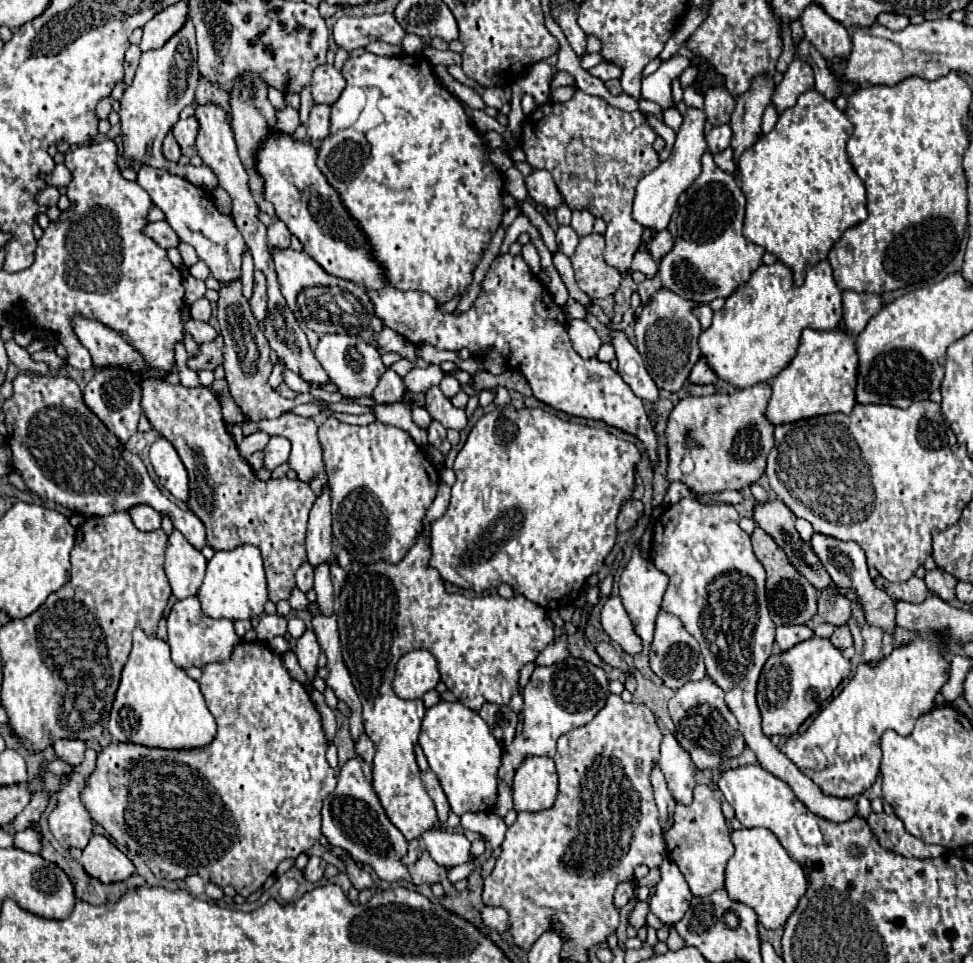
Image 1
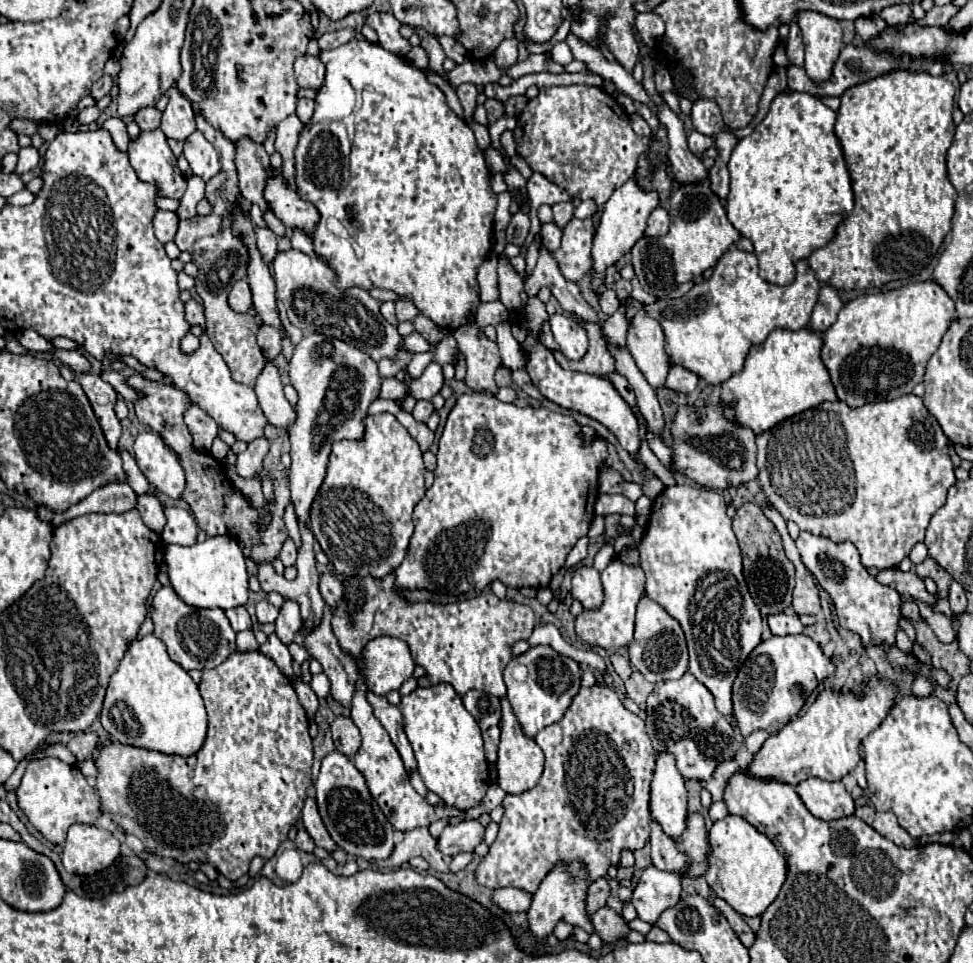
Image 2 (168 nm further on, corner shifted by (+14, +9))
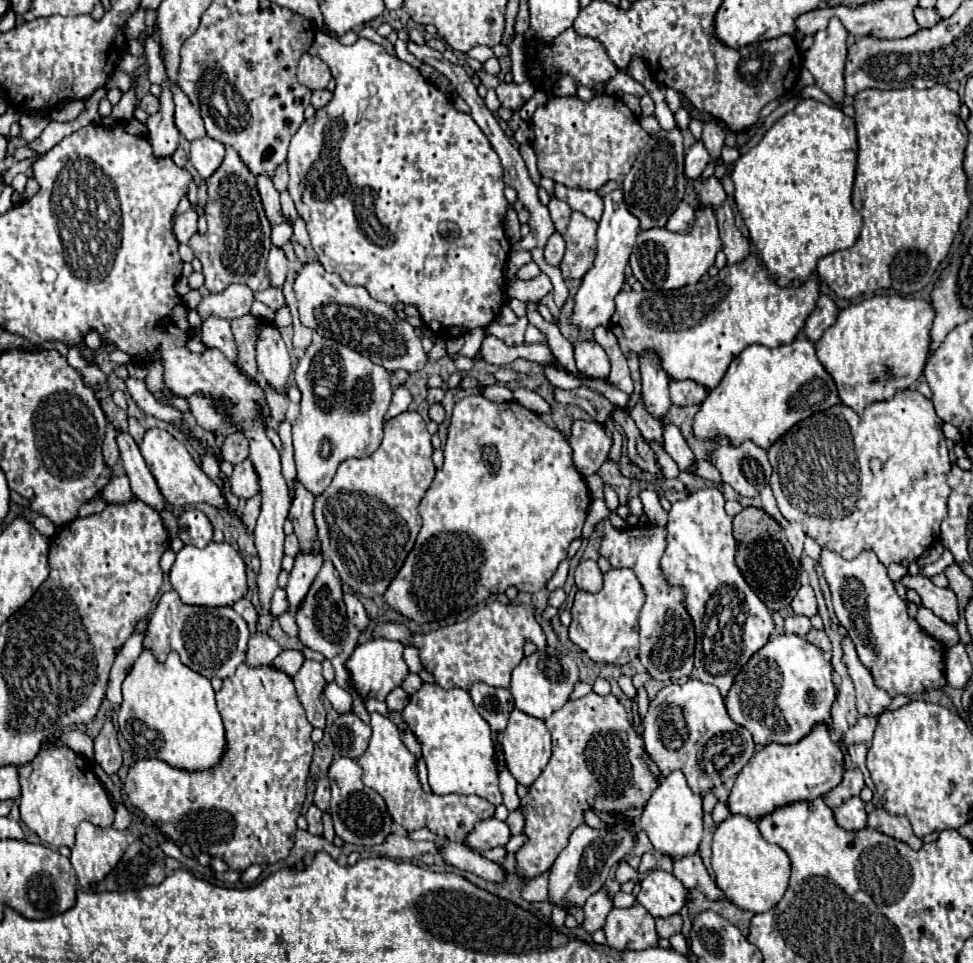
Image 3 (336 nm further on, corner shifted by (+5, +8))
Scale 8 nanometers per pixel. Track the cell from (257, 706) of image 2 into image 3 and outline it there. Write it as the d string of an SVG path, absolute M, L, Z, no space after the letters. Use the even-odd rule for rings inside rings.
M239 665L235 675L223 681L217 693L217 707L227 731L223 761L209 771L187 773L159 759L139 759L125 779L127 797L131 805L151 819L171 841L219 857L229 869L245 871L253 863L277 863L287 857L295 841L295 821L305 801L305 781L313 757L313 741L309 737L313 727L305 717L291 677L273 667Z

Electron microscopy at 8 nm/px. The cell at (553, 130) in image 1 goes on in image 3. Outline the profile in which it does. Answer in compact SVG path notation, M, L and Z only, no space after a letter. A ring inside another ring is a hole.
M553 97L531 117L535 127L533 149L537 167L543 177L565 187L597 191L607 181L621 181L635 163L639 151L647 145L649 135L637 117L619 97L595 97L589 103L577 97Z

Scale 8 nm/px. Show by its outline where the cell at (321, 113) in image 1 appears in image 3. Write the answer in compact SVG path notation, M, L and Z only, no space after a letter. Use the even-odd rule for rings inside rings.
M319 89L319 91L313 91L313 99L311 99L311 105L313 105L315 109L321 109L321 107L325 107L325 105L331 101L331 97L333 97L333 93L331 93L331 91L327 91L327 89Z

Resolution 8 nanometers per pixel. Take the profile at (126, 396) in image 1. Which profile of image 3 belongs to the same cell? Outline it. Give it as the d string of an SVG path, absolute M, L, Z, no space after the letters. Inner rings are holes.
M111 423L107 427L107 437L103 443L103 461L107 467L113 467L119 461L119 449L115 443L115 427L111 427Z

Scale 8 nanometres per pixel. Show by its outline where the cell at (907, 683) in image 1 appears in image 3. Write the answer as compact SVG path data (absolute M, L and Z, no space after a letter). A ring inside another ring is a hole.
M819 725L795 745L769 743L763 751L755 753L755 757L737 775L735 785L727 797L727 807L731 813L739 813L749 819L759 819L773 813L779 807L823 797L827 791L831 791L831 787L839 785L841 777L841 745L831 737L831 729Z

